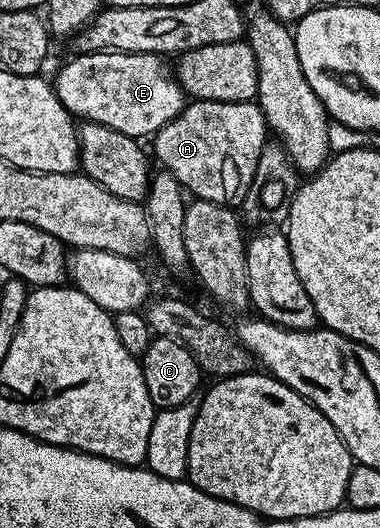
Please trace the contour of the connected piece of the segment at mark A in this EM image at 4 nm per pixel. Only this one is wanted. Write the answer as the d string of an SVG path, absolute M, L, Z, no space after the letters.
M192 100L185 103L183 110L166 126L154 134L156 156L161 160L163 171L174 174L181 188L187 190L195 199L236 206L243 201L250 182L254 178L254 166L262 154L270 129L264 121L264 111L259 103L251 100L242 102L218 102L217 100Z

